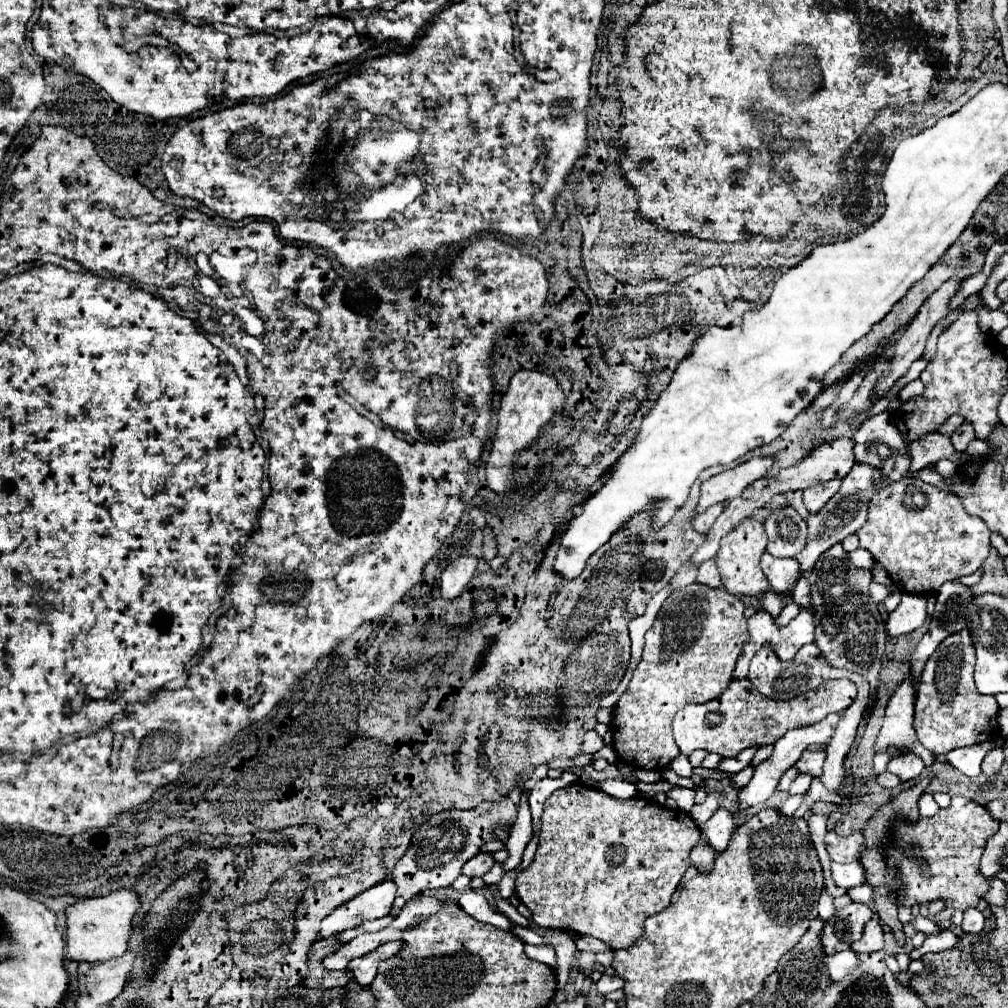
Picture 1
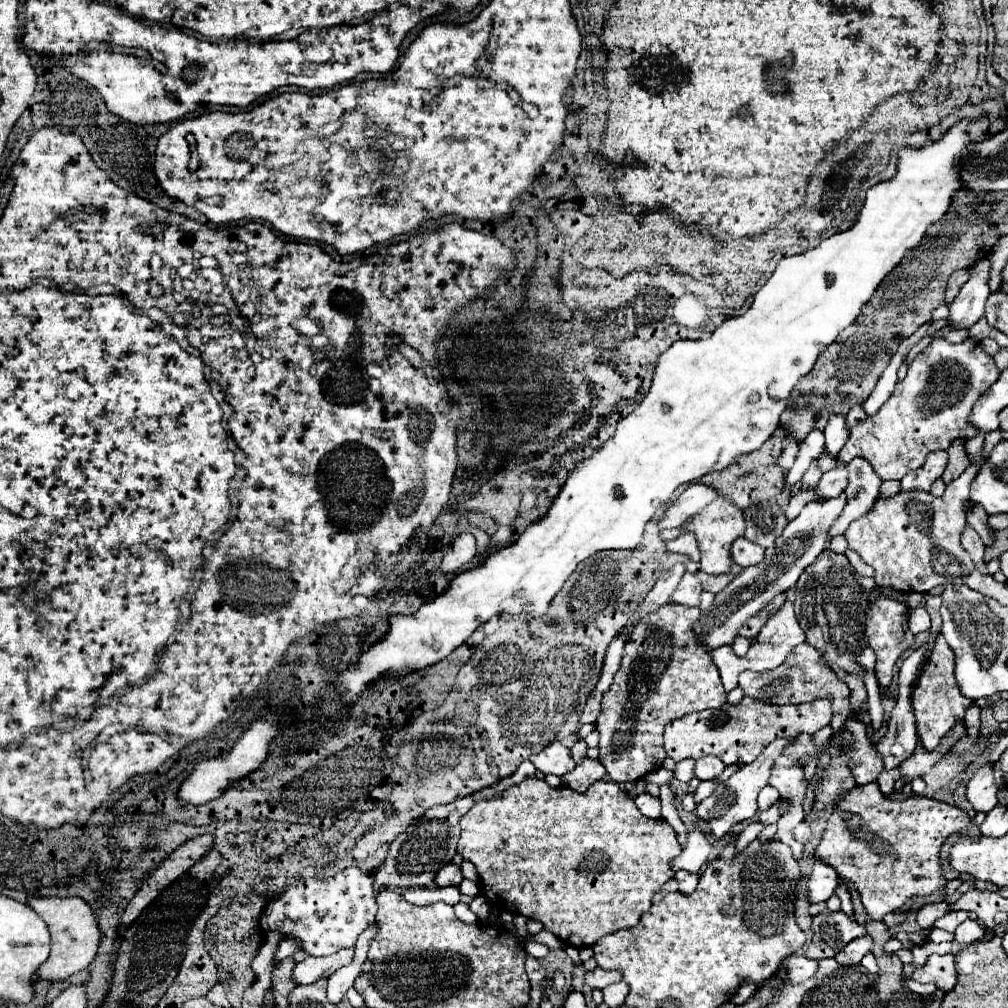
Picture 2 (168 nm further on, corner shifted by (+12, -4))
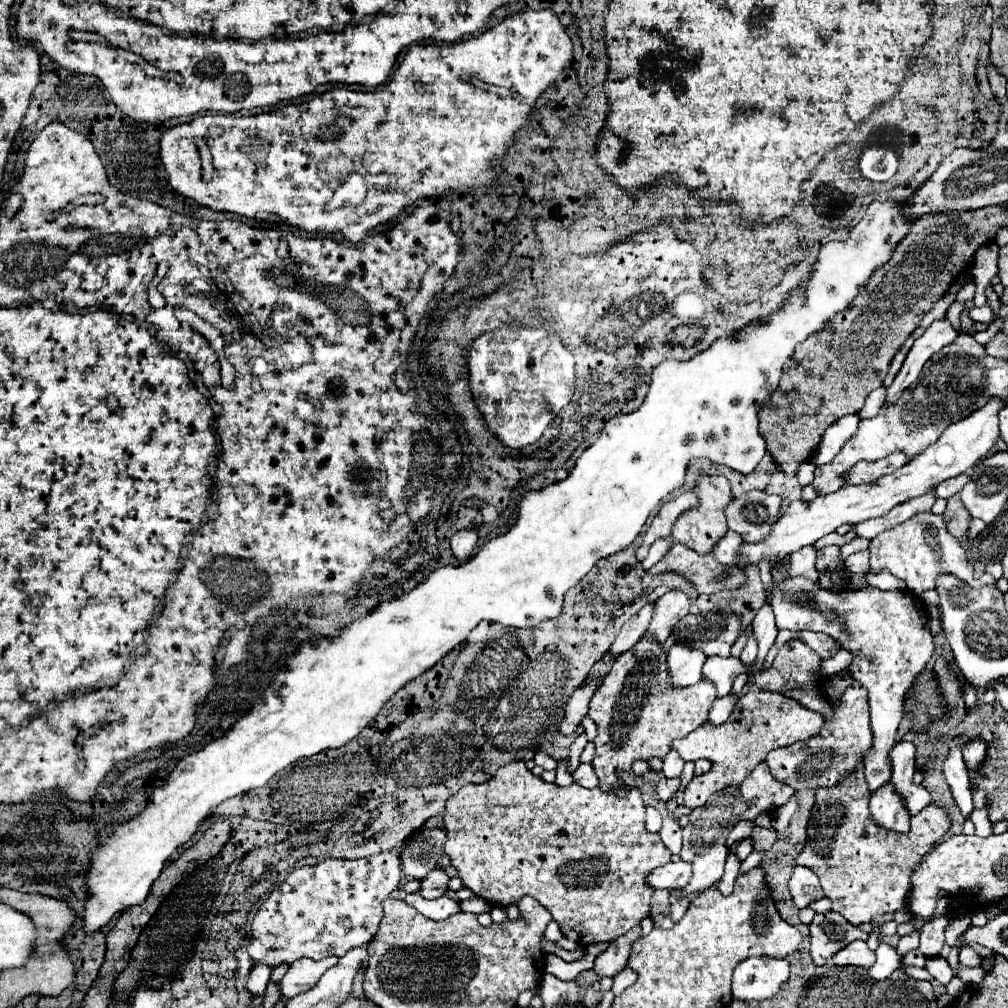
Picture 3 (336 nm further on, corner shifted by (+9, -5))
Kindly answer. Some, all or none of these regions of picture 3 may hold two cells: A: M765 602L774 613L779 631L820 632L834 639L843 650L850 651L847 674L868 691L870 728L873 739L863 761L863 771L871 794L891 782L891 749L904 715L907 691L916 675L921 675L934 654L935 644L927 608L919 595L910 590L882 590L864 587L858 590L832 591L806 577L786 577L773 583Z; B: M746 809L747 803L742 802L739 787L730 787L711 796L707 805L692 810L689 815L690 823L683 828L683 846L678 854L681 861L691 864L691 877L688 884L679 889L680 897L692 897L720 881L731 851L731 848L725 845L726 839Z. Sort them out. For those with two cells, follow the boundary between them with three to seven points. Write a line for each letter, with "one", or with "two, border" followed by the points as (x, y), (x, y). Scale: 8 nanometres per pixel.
A: one
B: one

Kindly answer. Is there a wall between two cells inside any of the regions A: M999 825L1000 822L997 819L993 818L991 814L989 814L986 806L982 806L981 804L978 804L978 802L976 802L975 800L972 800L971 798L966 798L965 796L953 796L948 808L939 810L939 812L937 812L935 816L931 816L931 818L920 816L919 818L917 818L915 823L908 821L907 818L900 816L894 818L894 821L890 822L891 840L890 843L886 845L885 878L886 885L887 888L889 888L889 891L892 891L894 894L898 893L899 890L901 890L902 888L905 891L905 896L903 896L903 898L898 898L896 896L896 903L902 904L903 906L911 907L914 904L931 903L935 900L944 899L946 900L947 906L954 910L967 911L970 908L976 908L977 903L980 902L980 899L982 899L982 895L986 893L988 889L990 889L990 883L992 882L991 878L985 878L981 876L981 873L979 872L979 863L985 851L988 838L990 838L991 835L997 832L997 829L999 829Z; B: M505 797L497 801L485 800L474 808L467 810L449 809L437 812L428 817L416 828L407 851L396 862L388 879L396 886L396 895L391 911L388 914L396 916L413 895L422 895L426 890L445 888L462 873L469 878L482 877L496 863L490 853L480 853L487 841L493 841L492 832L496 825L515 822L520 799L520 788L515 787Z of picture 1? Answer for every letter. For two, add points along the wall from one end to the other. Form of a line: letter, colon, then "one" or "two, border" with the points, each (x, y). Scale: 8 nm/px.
A: one
B: two, border (479, 853), (474, 855), (462, 867), (462, 872)

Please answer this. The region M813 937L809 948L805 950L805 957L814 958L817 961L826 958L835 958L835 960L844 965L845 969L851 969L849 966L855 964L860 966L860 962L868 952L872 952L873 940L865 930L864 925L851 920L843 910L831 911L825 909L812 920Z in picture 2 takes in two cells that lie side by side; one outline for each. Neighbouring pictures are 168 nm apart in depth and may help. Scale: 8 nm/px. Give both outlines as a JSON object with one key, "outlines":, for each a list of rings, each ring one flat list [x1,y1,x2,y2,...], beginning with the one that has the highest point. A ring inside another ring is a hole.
{"outlines":[[[829,909,813,917,812,930,813,940,804,955,817,961,837,956,851,940,867,933,864,925,851,920,843,910]],[[869,934,854,938,843,948,842,952,839,952,837,956,834,956,835,960,844,965,845,969,851,969,849,966,855,964,855,967,860,966,860,962,868,952,872,952,873,940]]]}

